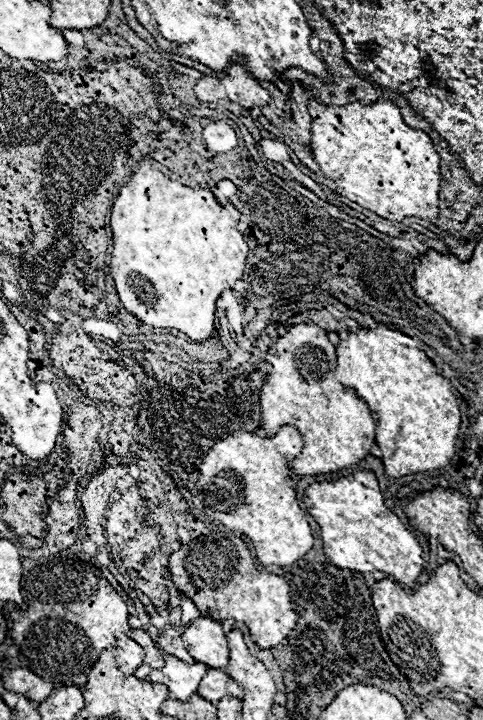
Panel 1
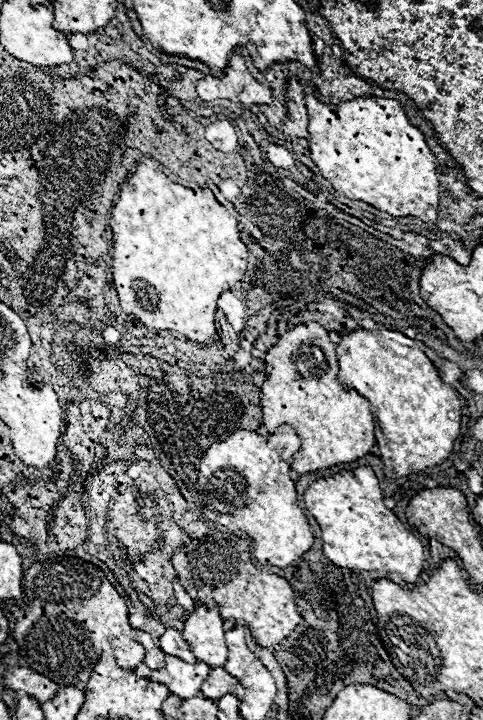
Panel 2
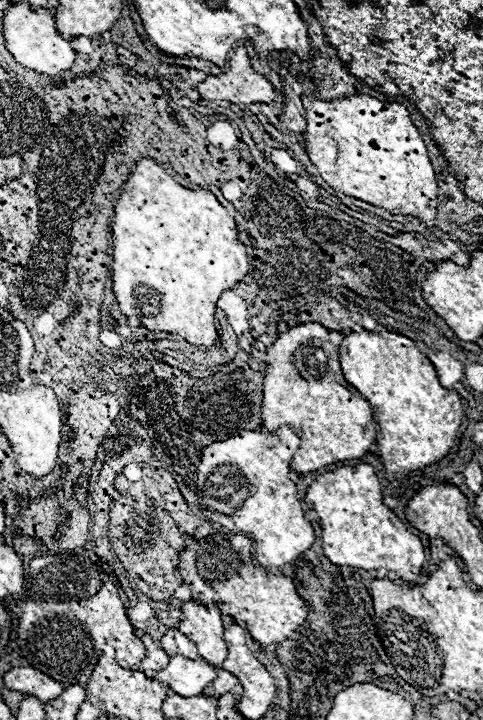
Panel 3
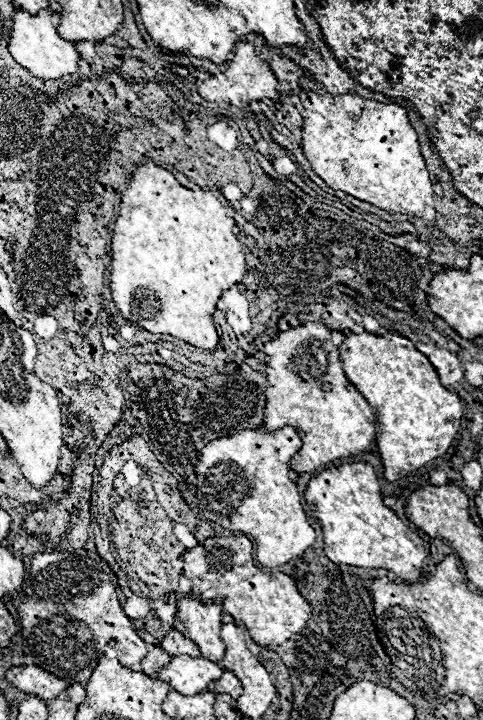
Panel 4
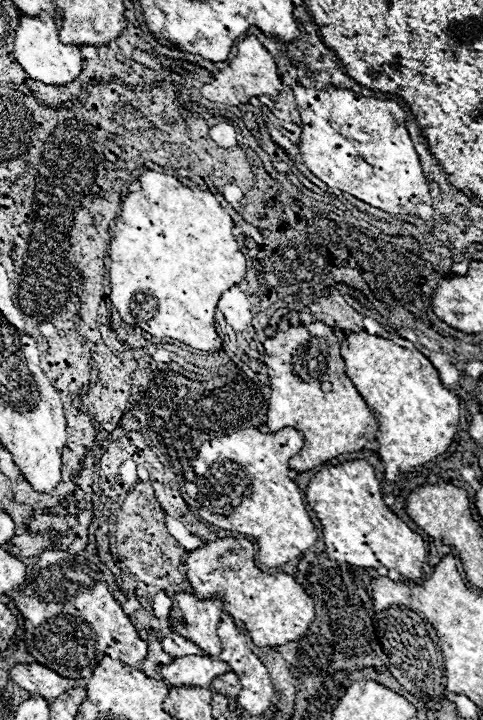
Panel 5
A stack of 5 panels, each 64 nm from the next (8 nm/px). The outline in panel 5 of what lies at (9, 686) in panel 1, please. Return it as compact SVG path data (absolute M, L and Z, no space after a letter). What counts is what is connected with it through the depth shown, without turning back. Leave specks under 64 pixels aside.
M18 664L10 672L10 678L14 684L24 688L30 694L44 696L48 702L56 700L56 696L64 694L70 688L76 688L76 680L64 678L56 674L50 668L44 668L42 664Z

